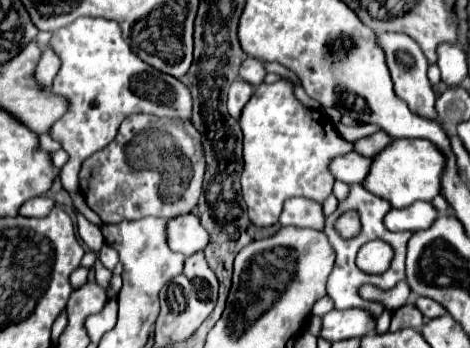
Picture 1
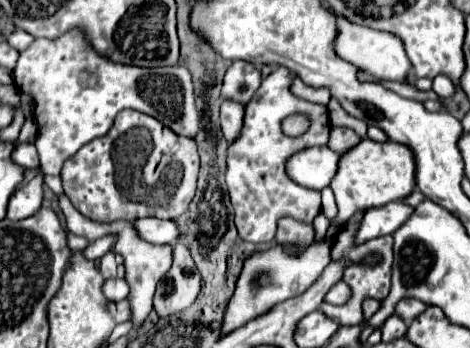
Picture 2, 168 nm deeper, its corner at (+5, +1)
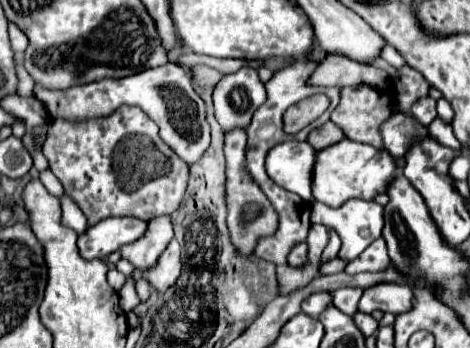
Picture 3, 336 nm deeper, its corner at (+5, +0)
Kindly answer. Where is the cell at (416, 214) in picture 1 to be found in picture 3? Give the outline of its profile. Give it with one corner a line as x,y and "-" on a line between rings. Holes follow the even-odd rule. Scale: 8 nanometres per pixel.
350,199
346,201
346,205
340,205
336,209
322,205
320,201
312,201
310,203
310,221
312,223
320,223
326,225
328,229
334,229
338,233
338,237
342,239
342,249
338,257
344,257
348,261
356,259
372,241
376,241
382,235
382,227
384,227
384,211
382,205
374,203
374,201
362,201
362,199

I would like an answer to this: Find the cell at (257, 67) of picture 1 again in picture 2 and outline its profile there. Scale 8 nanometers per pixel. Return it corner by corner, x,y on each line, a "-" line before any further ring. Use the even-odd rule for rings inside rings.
236,60
236,62
232,62
232,66
228,68
228,72
224,76
222,96
246,104
252,98
252,94
258,90
260,82
262,82
260,70
254,64

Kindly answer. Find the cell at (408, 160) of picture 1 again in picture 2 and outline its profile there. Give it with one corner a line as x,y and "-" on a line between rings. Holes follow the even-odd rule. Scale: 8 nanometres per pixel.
364,138
358,146
342,154
338,174
334,176
330,188
334,190
336,204
338,204
338,216
326,230
326,240
330,240
330,232
334,228
340,228
346,224
346,220
364,208
378,208
382,204
400,202
406,196
412,194
416,188
414,184
414,172
416,172
416,160
414,152
398,142
374,142
370,138

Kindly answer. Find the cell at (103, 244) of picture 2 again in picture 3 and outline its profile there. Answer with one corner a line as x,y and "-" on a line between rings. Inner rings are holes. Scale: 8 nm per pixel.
108,217
78,235
78,249
84,259
106,259
122,245
136,241
146,231
146,223
134,217

